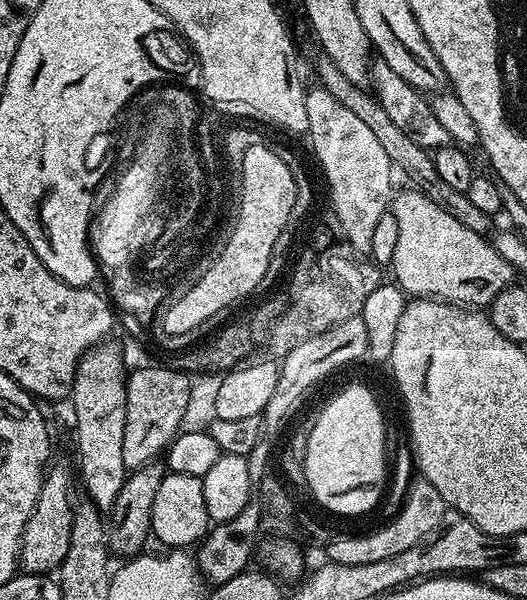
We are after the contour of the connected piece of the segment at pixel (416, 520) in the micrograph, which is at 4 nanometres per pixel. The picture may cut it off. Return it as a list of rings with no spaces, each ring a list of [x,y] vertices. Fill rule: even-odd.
[[[421,475],[415,476],[411,480],[405,501],[399,506],[395,516],[382,523],[386,525],[372,530],[371,533],[362,533],[359,537],[336,538],[326,549],[327,558],[352,567],[360,567],[360,563],[377,563],[380,559],[392,559],[392,555],[400,555],[400,551],[416,547],[416,543],[420,543],[424,535],[436,531],[436,526],[440,524],[440,519],[444,519],[447,511],[448,506],[444,503],[440,491],[436,491],[436,487],[428,483],[428,479]]]

